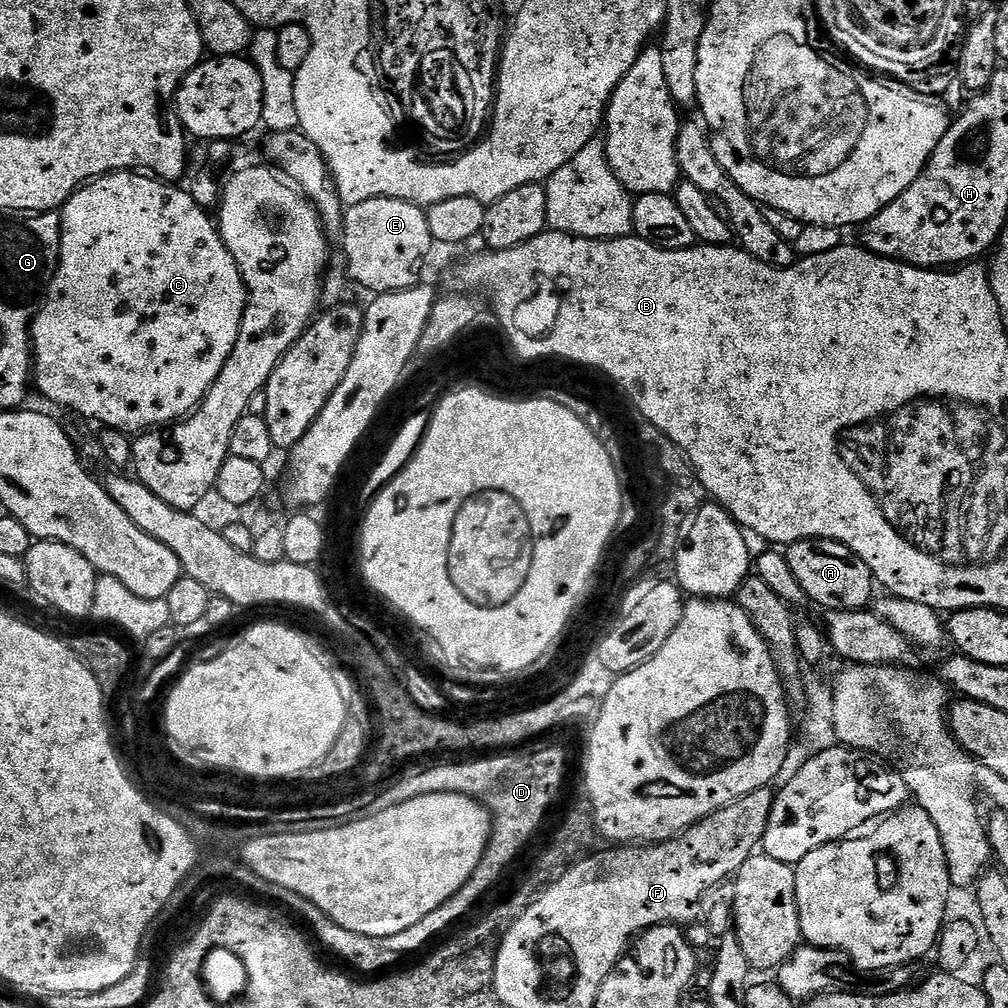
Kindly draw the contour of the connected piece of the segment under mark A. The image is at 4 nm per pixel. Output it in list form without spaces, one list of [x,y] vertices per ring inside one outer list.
[[[799,540],[787,545],[790,571],[802,586],[805,597],[828,612],[867,609],[873,603],[874,581],[870,566],[837,540]]]

